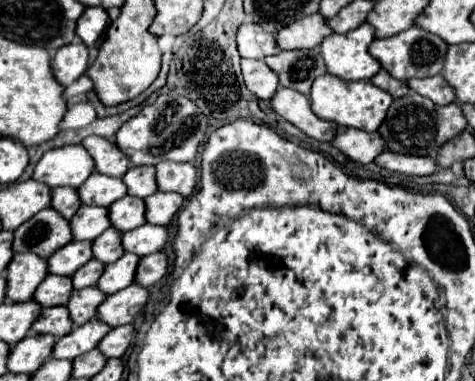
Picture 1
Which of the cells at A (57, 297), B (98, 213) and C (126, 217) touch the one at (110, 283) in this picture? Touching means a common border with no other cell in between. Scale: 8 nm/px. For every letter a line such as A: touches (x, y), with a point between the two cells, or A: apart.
A: apart
B: apart
C: apart

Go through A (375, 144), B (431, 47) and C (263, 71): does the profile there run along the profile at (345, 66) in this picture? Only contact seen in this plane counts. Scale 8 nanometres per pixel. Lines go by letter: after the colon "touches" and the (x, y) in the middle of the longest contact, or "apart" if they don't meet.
A: apart
B: touches (371, 54)
C: apart

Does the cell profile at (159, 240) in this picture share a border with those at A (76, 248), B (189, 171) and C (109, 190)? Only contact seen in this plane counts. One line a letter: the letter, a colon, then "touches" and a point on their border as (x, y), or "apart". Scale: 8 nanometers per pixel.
A: apart
B: apart
C: apart

